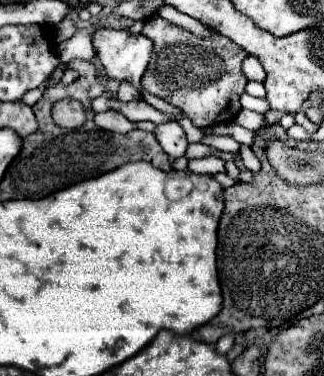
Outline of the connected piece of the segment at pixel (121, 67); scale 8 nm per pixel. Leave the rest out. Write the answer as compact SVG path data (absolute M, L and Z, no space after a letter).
M123 28L123 30L99 30L97 36L93 36L93 46L97 50L97 58L101 60L101 64L107 70L107 76L111 76L115 80L125 80L125 78L133 80L133 85L140 92L143 100L164 114L177 115L182 112L179 108L172 106L155 95L145 92L141 88L139 78L147 70L147 64L149 64L149 60L153 56L153 48L155 48L153 40L149 40L143 34L131 34L129 28Z

